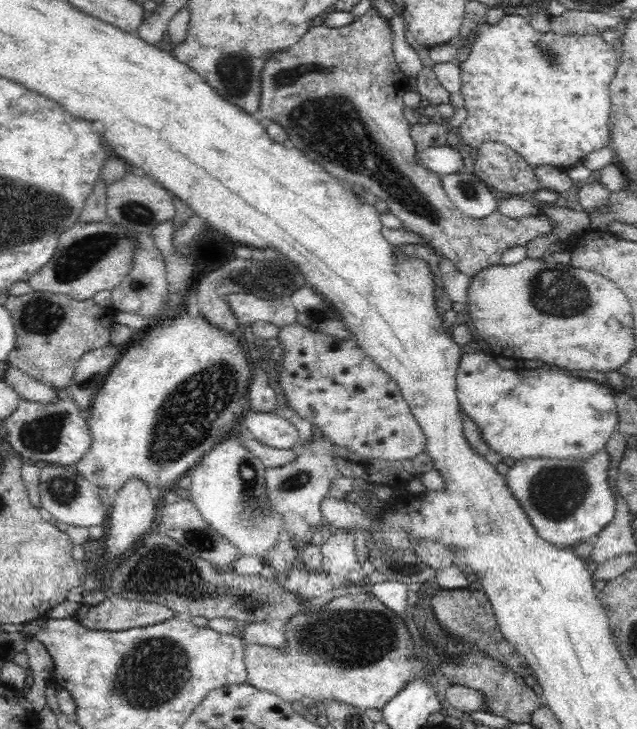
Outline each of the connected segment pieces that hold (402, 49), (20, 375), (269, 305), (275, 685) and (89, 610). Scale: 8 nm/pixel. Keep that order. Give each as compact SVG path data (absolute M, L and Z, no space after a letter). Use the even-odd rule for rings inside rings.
M395 8L392 18L387 19L392 31L393 55L400 70L413 82L423 69L420 58L404 37L404 18L401 10Z
M7 366L3 382L11 386L19 394L19 398L26 399L26 401L54 403L57 400L57 395L50 385L36 381L24 372L18 371L18 368L14 366Z
M246 293L226 294L222 299L228 303L236 320L241 320L244 324L290 325L297 318L296 309L289 301L264 300Z
M364 591L336 596L322 607L298 613L291 618L286 616L278 625L284 630L284 646L245 645L245 682L254 688L274 693L294 706L298 707L300 700L306 697L317 702L319 707L326 703L344 703L362 710L382 710L389 700L406 687L408 680L414 676L428 676L424 664L414 658L414 644L406 624L382 601Z
M116 594L96 606L82 606L75 620L90 630L118 632L150 627L175 617L175 612L158 603L128 600Z

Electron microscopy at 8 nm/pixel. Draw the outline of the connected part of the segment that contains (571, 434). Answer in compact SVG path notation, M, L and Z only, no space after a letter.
M484 353L480 354L462 354L461 364L459 365L457 376L455 377L456 383L456 396L461 406L461 411L468 416L468 418L476 425L480 439L488 445L488 449L493 450L501 458L512 458L514 462L522 459L529 459L530 457L538 457L538 459L582 459L584 463L598 452L605 451L608 439L612 436L614 430L619 426L619 413L616 405L616 398L614 394L607 388L607 386L596 384L596 382L589 379L577 378L568 375L564 369L556 366L546 365L541 368L526 368L526 370L511 368L504 369L499 366L493 357L486 356Z

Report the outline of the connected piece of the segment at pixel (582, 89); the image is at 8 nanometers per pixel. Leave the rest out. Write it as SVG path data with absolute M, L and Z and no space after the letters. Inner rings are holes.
M504 15L502 20L490 25L486 22L480 23L474 28L474 42L471 48L470 56L465 63L459 65L459 73L461 74L460 93L464 99L464 108L467 112L466 120L459 126L457 133L460 141L469 147L472 152L480 149L482 144L486 142L500 142L508 146L514 152L520 154L522 158L534 170L537 166L552 166L556 169L568 170L574 165L582 163L588 154L593 154L598 150L611 147L611 133L609 128L609 114L611 108L609 84L616 74L618 68L618 56L612 47L612 43L608 43L601 34L586 35L570 35L562 36L552 31L540 32L536 30L521 15Z

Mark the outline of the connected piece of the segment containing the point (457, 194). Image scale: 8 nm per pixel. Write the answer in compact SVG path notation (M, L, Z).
M454 172L440 175L442 189L450 202L466 216L485 219L497 209L492 189L484 184L476 175Z

